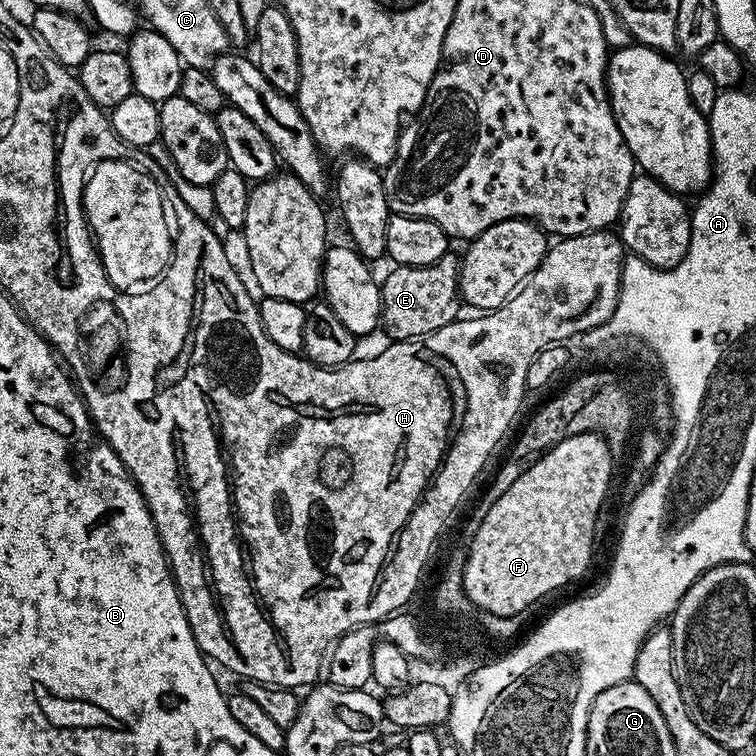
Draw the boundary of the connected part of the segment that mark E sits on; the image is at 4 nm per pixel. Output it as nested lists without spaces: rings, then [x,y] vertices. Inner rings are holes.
[[[450,250],[430,266],[396,266],[391,269],[393,272],[380,284],[380,322],[389,341],[423,341],[424,337],[458,319],[462,309],[460,262],[461,257]]]

